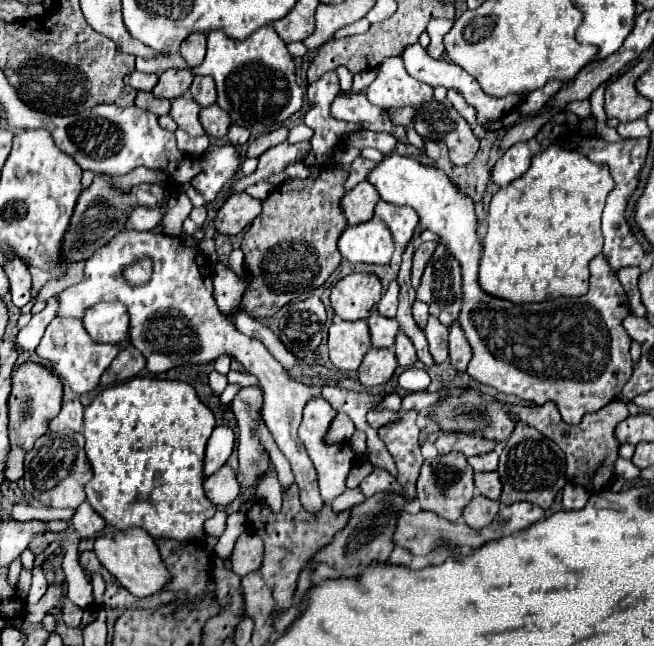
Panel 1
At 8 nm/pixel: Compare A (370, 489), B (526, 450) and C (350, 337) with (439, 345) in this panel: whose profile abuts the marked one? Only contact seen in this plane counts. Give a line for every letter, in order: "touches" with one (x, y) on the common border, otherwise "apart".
A: apart
B: apart
C: apart

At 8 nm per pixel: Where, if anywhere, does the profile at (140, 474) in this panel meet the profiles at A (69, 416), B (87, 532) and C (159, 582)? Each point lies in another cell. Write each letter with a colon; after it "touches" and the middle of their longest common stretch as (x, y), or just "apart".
A: touches (83, 420)
B: touches (96, 511)
C: touches (140, 528)

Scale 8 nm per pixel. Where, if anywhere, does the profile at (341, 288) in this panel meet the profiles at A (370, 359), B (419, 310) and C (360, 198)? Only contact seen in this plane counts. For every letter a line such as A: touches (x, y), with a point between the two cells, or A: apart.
A: apart
B: apart
C: apart

